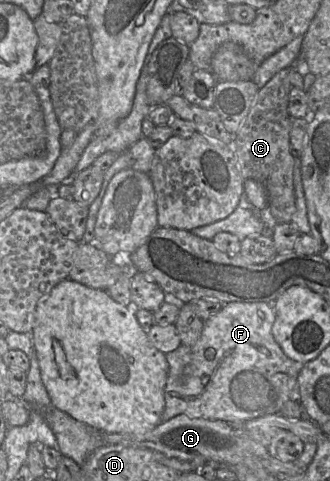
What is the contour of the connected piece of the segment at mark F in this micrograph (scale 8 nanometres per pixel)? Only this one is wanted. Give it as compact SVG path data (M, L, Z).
M229 302L203 323L203 330L193 346L180 345L167 353L169 366L165 386L165 408L162 422L178 415L225 421L233 426L266 415L279 414L288 400L299 402L298 374L303 364L288 358L272 335L274 303Z

